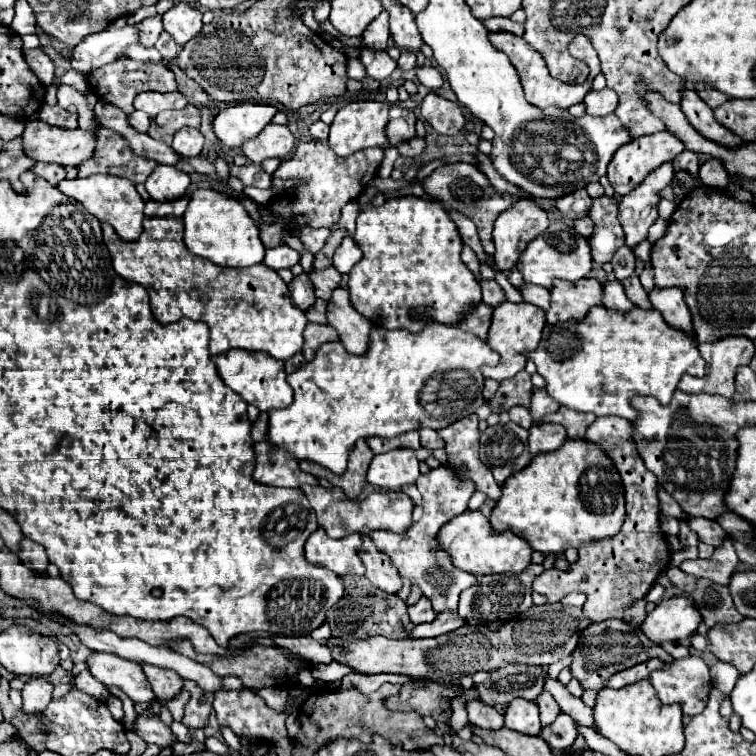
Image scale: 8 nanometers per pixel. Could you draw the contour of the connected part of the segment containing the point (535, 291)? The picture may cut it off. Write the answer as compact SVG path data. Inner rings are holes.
M523 283L523 287L519 291L521 291L523 301L533 303L533 305L541 307L543 311L547 311L547 307L549 307L549 291L545 287L533 285L533 283Z

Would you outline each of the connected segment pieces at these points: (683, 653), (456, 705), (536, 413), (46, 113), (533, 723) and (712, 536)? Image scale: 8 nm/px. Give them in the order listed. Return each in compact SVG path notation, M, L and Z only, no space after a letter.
M665 641L665 643L659 643L665 651L669 651L669 655L673 657L673 659L681 659L681 657L687 657L687 647L683 647L683 645L679 645L679 643L671 643L671 641Z
M471 688L465 690L461 697L456 698L451 702L452 715L450 718L450 726L454 732L460 731L469 722L467 712L464 711L464 704L467 700L472 700L475 698L477 698L477 691Z
M531 389L531 417L535 423L539 423L539 419L547 413L555 413L559 409L559 403L555 403L555 399L551 399L547 395L545 389Z
M43 105L41 111L39 111L39 119L43 119L43 121L49 123L49 125L55 125L55 127L75 129L79 115L77 115L77 113L71 113L71 111L67 111L67 109L61 109L59 105L53 105L53 107Z
M527 699L511 701L505 711L505 727L519 731L523 735L539 735L541 723L537 703L531 703Z
M683 515L687 517L689 525L693 531L697 531L699 539L707 545L713 545L713 547L719 547L725 539L725 531L723 527L717 523L717 521L711 521L711 519L703 519L703 517L691 517L691 515Z

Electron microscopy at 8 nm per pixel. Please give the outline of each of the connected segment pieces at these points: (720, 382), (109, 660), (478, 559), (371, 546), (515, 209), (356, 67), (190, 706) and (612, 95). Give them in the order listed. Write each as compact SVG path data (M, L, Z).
M739 335L739 337L725 337L725 339L719 339L715 343L699 343L699 351L701 351L701 357L705 359L707 363L707 375L697 379L697 377L681 377L679 381L679 389L685 391L685 393L711 393L711 395L721 395L721 397L727 397L731 399L733 393L735 393L735 369L739 365L749 365L751 357L755 355L755 345L751 339Z
M93 653L89 659L89 669L97 681L119 687L135 703L155 699L155 693L141 665L137 663L127 663L125 659L119 659L117 655L111 655L111 653Z
M465 511L463 515L445 523L445 527L437 535L441 547L451 555L455 567L469 571L473 575L489 575L489 573L519 573L531 563L531 545L525 539L519 539L511 531L497 533L489 519L481 511Z
M363 537L363 545L359 547L359 557L363 561L363 565L367 567L365 577L383 593L395 595L401 589L401 577L397 573L397 569L391 565L389 557L383 555L375 543L371 541L371 537Z
M521 199L511 205L499 219L495 221L493 241L495 241L495 265L501 271L515 267L521 251L527 247L531 239L541 235L549 227L549 219L543 207L535 201Z
M347 57L348 78L362 81L366 77L366 71L359 59Z
M185 681L185 691L191 693L191 701L185 707L183 725L189 729L205 729L211 715L211 691L203 691L197 683Z
M605 87L603 91L591 91L585 95L585 107L589 115L609 115L615 111L619 97L613 89Z

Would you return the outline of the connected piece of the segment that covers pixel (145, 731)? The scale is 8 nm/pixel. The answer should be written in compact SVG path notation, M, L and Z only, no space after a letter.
M151 713L137 715L135 723L137 723L137 735L145 743L155 743L159 747L171 747L173 743L177 743L177 737L173 735L173 731L159 717L153 717Z

